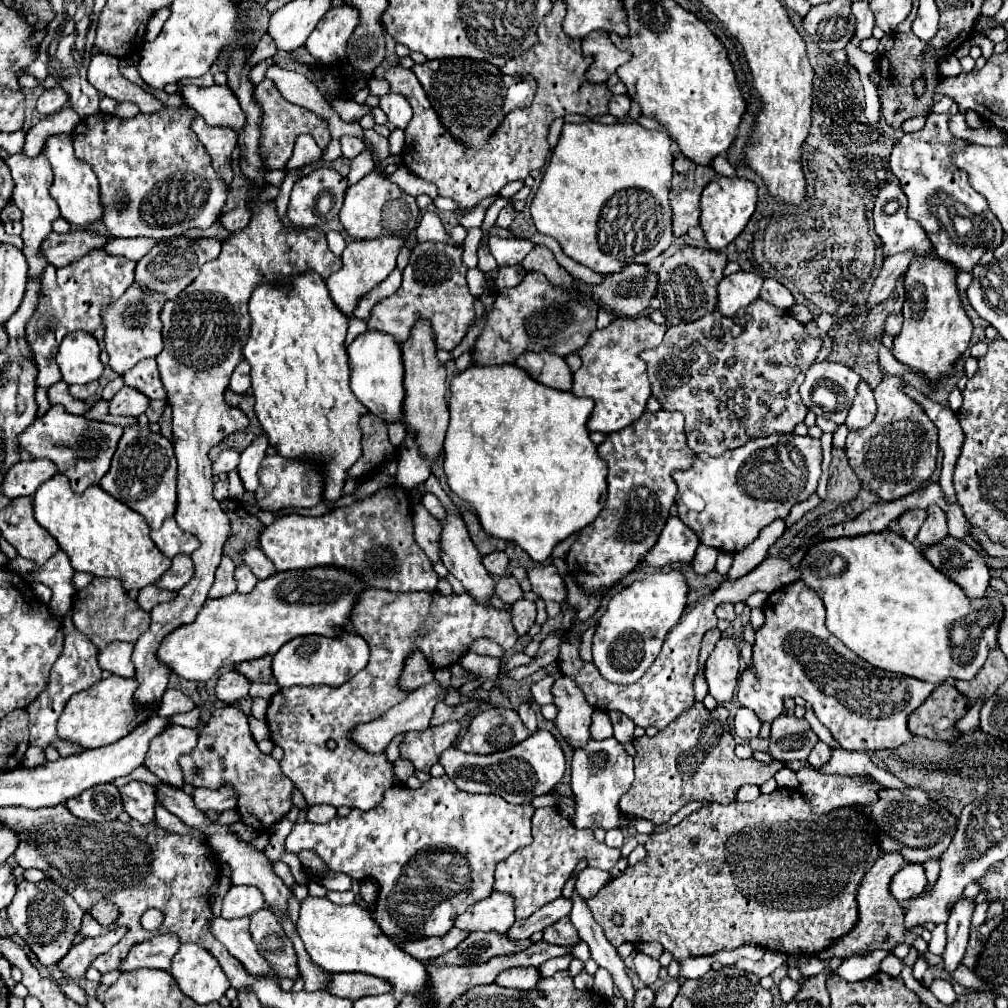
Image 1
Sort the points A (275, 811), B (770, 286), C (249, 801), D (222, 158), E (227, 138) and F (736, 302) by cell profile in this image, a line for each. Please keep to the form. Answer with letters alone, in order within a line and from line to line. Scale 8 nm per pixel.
A C
B
D E
F

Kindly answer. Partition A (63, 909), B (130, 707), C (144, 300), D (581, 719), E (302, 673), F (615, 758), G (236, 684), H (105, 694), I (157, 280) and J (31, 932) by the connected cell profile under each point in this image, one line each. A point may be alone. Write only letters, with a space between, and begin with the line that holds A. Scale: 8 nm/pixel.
A J
B H
C
D
E
F
G
I

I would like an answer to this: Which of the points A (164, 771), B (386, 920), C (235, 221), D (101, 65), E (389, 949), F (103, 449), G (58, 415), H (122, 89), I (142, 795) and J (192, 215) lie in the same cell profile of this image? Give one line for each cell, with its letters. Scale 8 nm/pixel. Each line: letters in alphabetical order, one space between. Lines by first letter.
A
B
C
D H
E
F G
I
J

